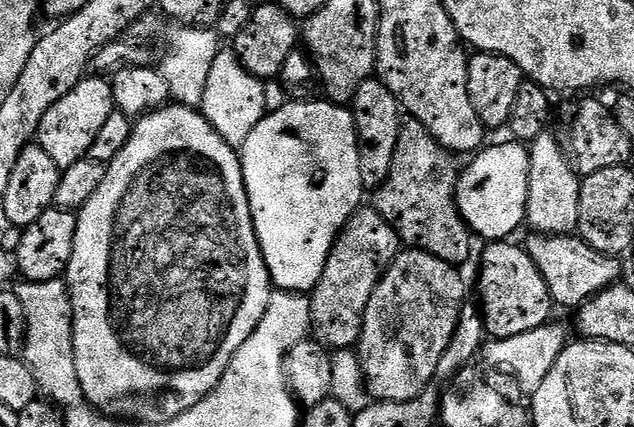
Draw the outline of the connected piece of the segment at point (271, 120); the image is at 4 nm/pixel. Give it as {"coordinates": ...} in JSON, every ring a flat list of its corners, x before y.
{"coordinates":[[324,98,319,99,312,101,309,99,307,102,288,102,285,108,280,108,277,112,269,111,264,119,258,122,258,126,254,126,250,138,246,138,246,142,238,152,240,170,244,179,244,193,248,196,248,209,252,212,252,229,256,231,256,241,260,243,260,253,268,268,268,276,272,279,273,285,281,292,311,293,318,278,322,278,326,258,334,246,336,237,340,235,340,229,346,226,348,219,354,215,357,208,361,207,363,200,360,199,366,195,362,182,362,170,358,166,358,138,352,113,347,107,333,104]]}

